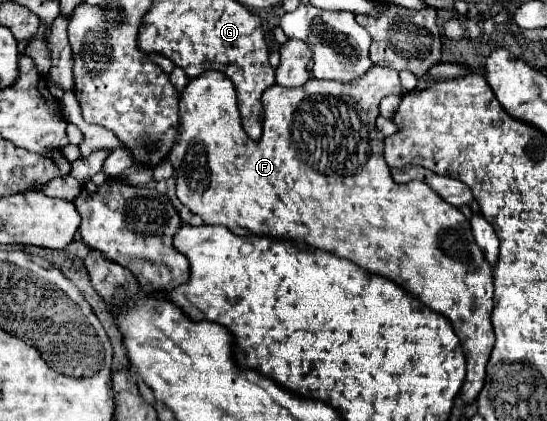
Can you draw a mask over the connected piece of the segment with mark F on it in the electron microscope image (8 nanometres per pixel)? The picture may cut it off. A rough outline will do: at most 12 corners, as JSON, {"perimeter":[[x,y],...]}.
{"perimeter":[[220,71],[168,161],[208,225],[396,281],[460,337],[472,403],[492,269],[458,207],[384,161],[398,71],[266,89]]}

